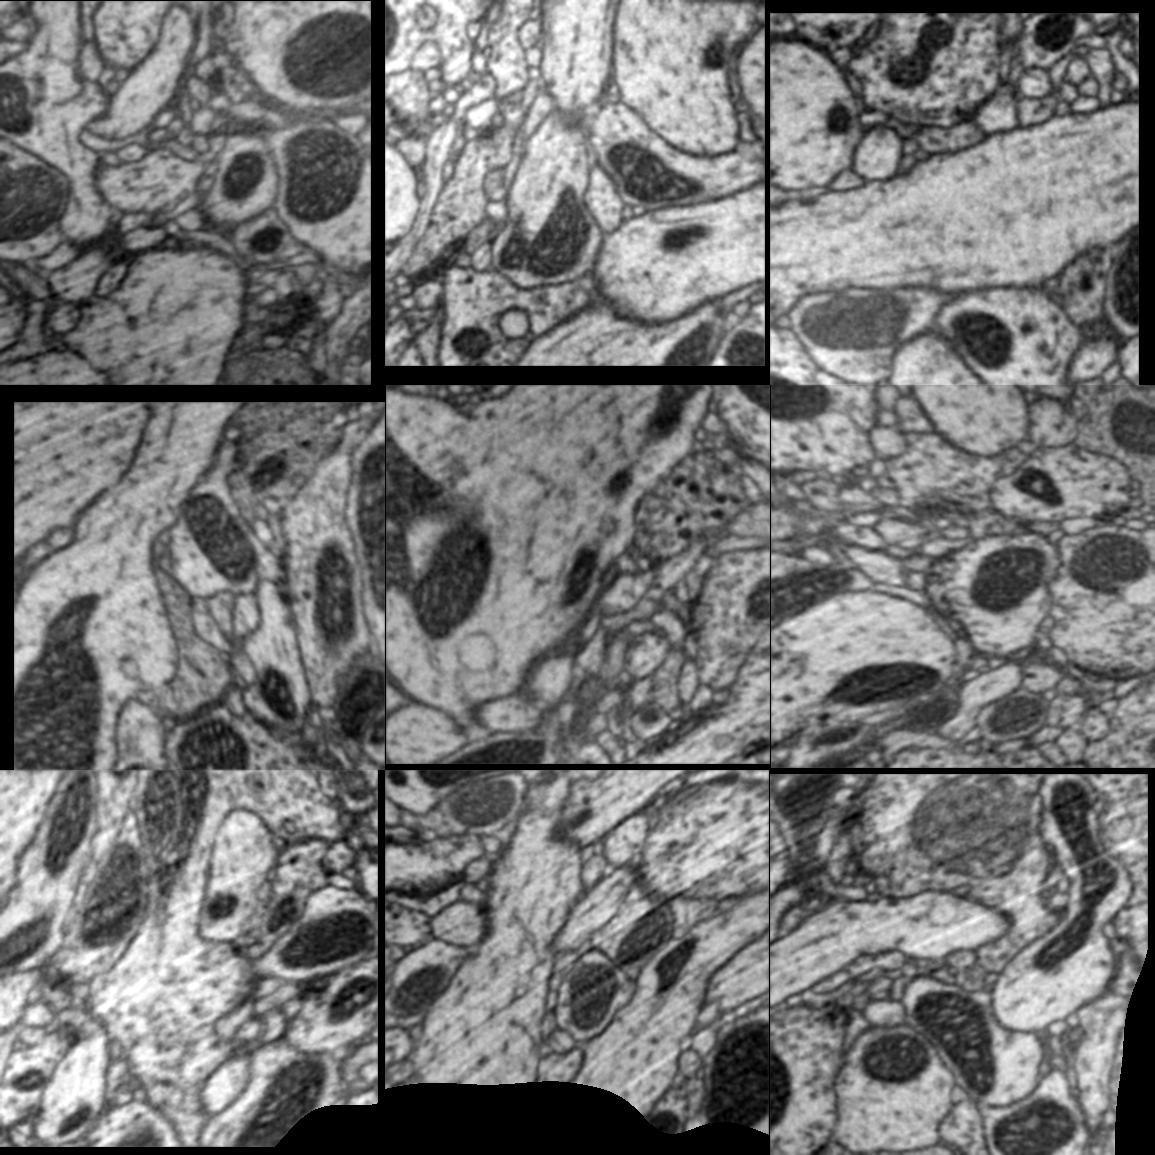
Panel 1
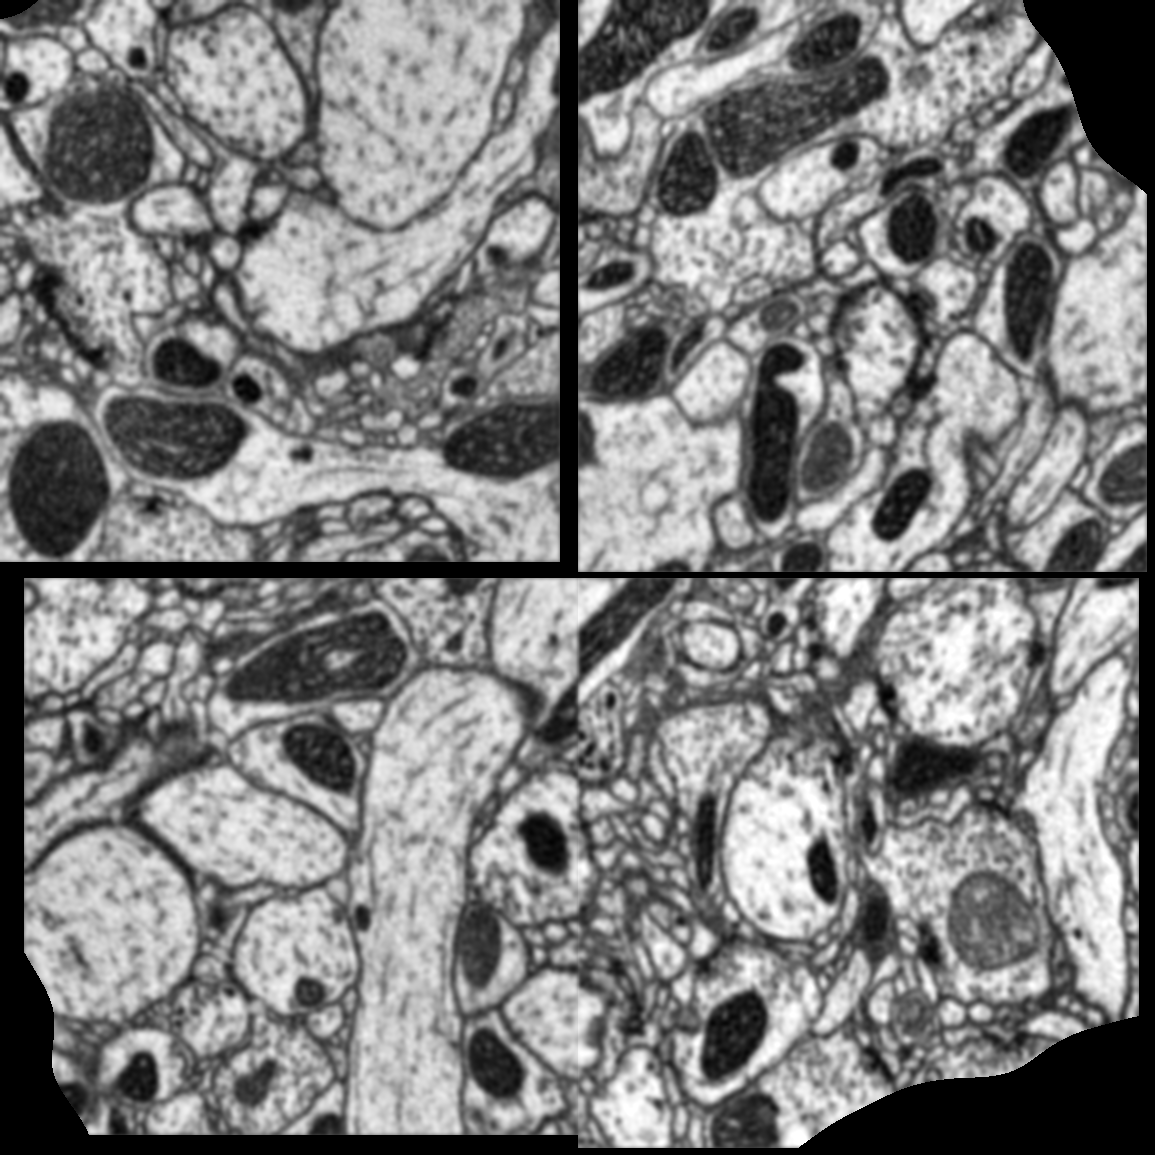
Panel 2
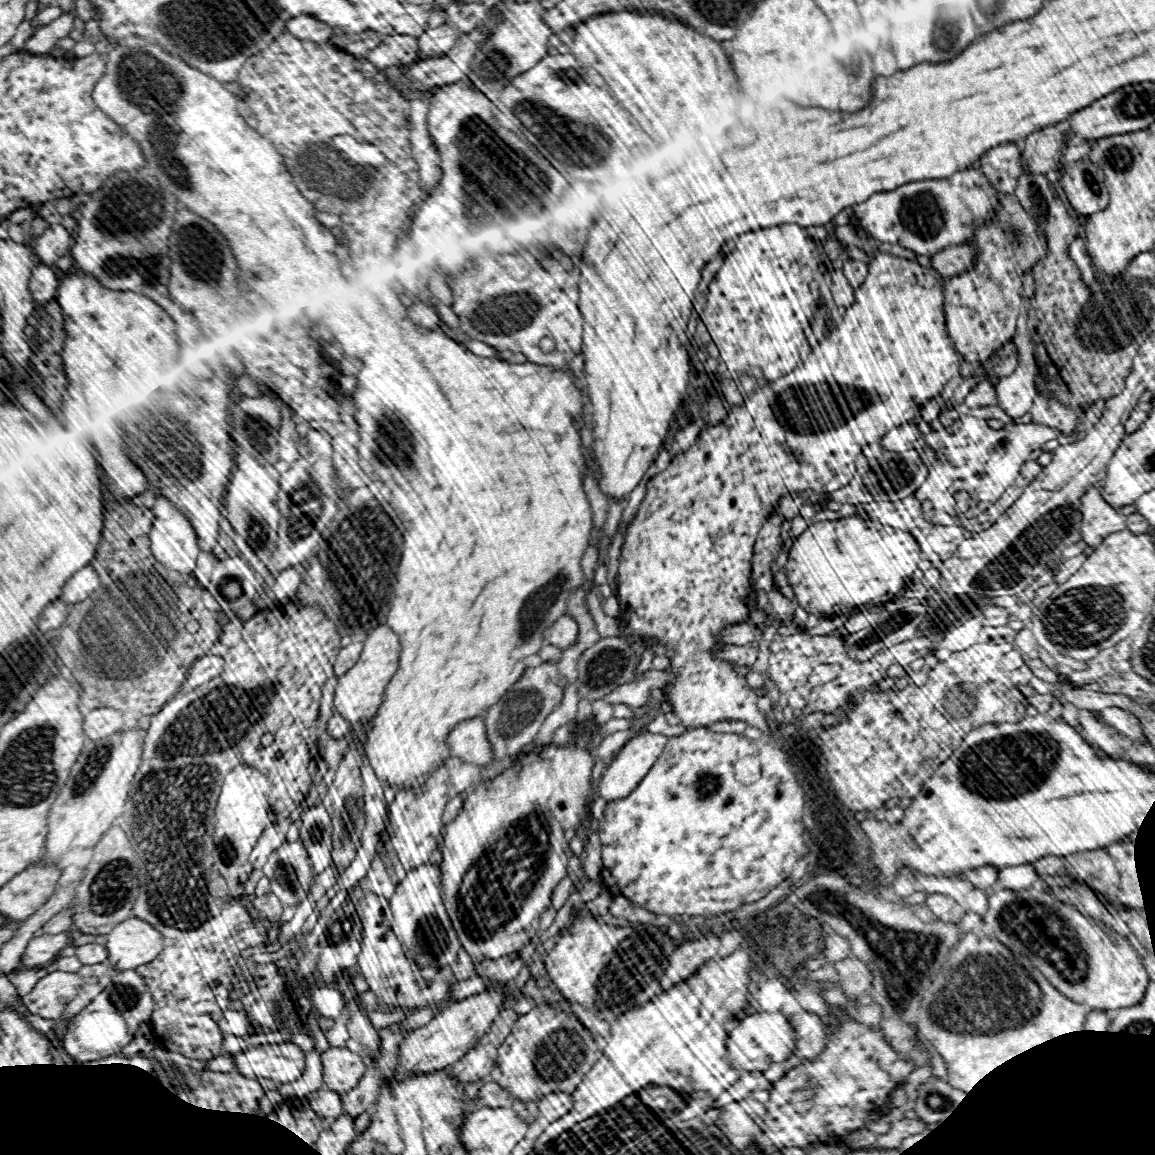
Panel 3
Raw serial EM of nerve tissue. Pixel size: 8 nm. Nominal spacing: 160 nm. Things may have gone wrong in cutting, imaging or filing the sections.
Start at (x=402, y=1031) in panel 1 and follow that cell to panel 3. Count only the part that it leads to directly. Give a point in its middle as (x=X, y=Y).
(x=280, y=1063)

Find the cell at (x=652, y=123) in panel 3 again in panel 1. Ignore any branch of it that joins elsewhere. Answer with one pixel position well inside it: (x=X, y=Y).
(x=669, y=56)

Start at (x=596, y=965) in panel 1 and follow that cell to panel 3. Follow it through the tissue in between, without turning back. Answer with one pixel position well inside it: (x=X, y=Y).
(x=547, y=1053)

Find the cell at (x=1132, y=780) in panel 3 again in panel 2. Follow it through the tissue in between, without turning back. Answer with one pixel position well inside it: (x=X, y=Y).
(x=1085, y=881)

